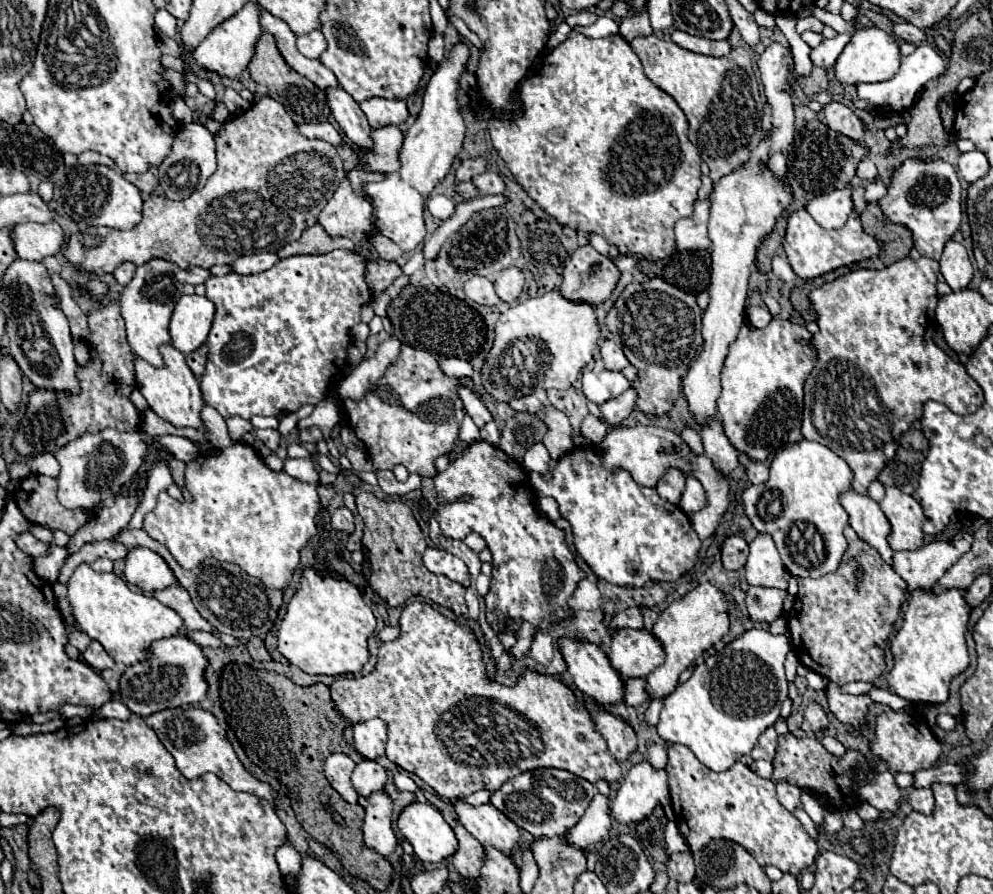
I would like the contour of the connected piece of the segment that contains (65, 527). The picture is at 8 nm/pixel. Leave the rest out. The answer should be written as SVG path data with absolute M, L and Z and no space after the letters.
M45 475L25 477L15 491L17 505L21 513L35 525L49 529L61 529L67 535L73 535L81 525L87 523L91 513L69 511L59 505L55 495L55 479Z

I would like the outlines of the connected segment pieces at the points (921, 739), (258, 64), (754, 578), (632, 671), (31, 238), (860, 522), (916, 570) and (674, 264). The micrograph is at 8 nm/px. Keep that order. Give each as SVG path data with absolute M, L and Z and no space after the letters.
M901 709L875 717L875 739L869 745L869 755L885 761L895 773L915 773L919 769L929 769L935 765L941 755L941 743L935 739L927 725L919 725L915 713Z
M261 33L259 41L255 45L255 55L249 63L249 71L251 71L251 79L257 85L267 87L267 95L273 97L275 101L279 101L295 123L323 123L329 119L329 105L325 101L325 93L315 83L307 81L307 77L295 73L283 61L283 57L279 57L275 39L271 37L271 33Z
M757 535L751 543L751 553L745 563L745 579L749 585L757 587L777 587L787 589L789 573L779 559L775 543L767 535Z
M619 629L613 633L609 663L623 679L647 677L663 663L663 649L643 629Z
M55 221L49 223L21 223L11 229L15 253L21 259L43 261L47 255L55 255L63 245L63 231Z
M845 491L839 495L843 509L849 515L849 525L855 533L867 541L871 547L879 551L879 555L891 563L891 547L887 543L887 533L891 531L885 513L881 511L879 503L873 501L869 495L861 495L857 491Z
M961 529L955 535L955 545L949 541L933 541L911 553L893 553L893 567L907 583L909 593L917 589L927 591L971 547L971 543L971 531Z
M707 249L701 251L675 251L671 257L661 261L639 261L641 271L647 277L661 277L663 281L687 291L701 293L709 287L711 275L711 253Z

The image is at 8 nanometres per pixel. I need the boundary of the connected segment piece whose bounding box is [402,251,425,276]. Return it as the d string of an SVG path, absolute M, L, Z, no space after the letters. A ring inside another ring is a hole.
M417 251L407 263L402 267L402 273L411 276L415 271L421 269L425 265L425 259L422 251ZM422 256L422 257L421 257Z

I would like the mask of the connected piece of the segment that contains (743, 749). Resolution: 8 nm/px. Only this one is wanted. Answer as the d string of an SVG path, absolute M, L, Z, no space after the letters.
M749 629L741 637L733 639L725 645L717 655L703 661L695 667L693 675L677 685L671 697L665 699L661 717L657 723L657 733L667 743L681 743L689 747L695 757L713 771L727 771L731 769L743 755L749 755L757 743L757 737L771 727L781 711L783 701L787 699L787 681L785 681L785 655L791 651L789 637L785 635L771 635L765 629Z

